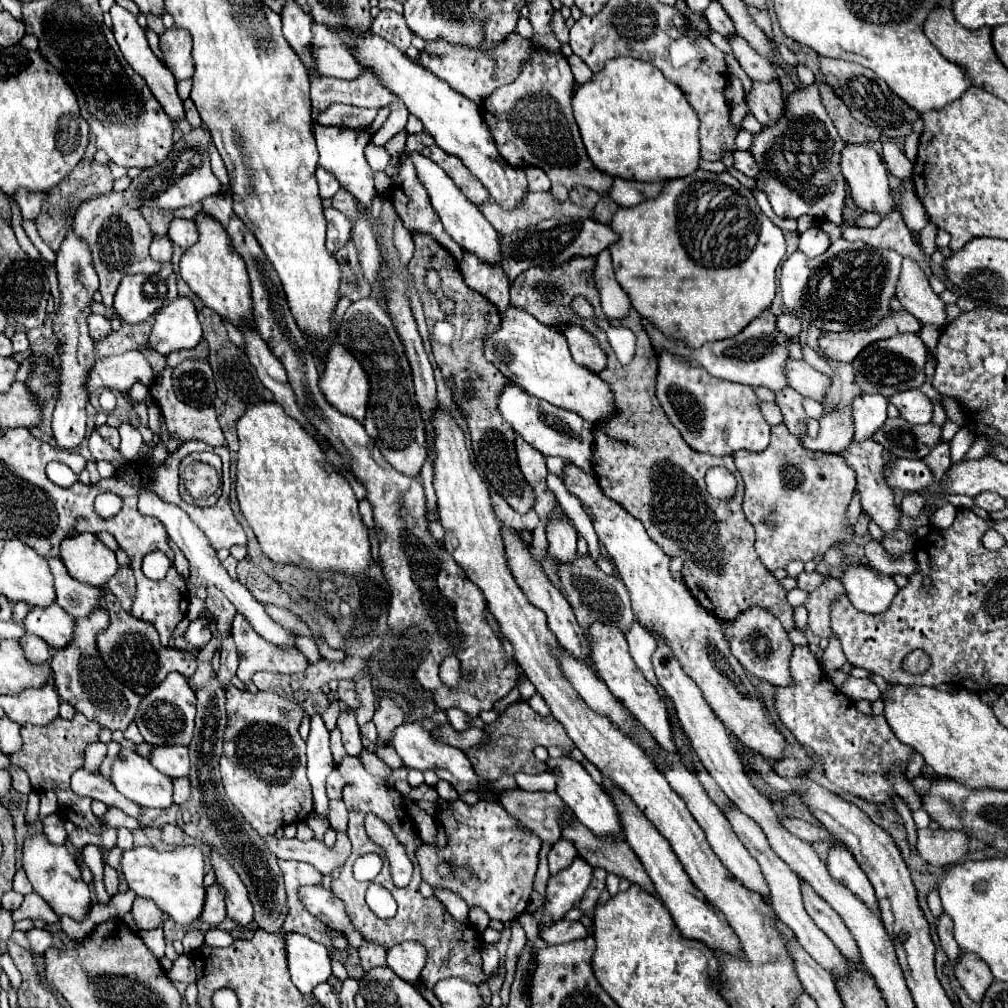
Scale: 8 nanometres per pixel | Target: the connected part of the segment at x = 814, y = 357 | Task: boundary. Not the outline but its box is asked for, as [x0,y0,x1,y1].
[802,345,833,377]

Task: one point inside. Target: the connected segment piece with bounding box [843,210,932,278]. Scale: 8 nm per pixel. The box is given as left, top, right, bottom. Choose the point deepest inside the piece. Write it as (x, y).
(892, 233)

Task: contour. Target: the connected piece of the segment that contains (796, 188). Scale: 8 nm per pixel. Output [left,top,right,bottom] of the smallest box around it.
[751,84,847,224]

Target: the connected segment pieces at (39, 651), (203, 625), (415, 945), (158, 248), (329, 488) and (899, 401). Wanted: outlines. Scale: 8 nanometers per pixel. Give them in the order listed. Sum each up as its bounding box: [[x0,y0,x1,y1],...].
[[21,632,51,662],[185,616,213,648],[387,942,427,982],[151,236,173,262],[237,400,371,572],[889,390,933,424]]

